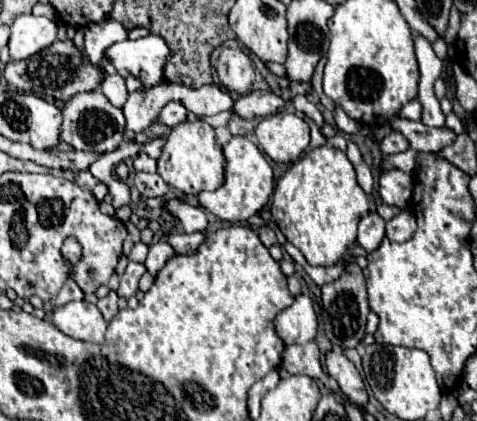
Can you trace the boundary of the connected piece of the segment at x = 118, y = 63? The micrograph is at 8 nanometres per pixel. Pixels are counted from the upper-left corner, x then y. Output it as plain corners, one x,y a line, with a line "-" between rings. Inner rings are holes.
159,35
117,41
105,51
105,59
119,75
139,77
145,87
153,87
163,81
163,67
169,55
169,47

